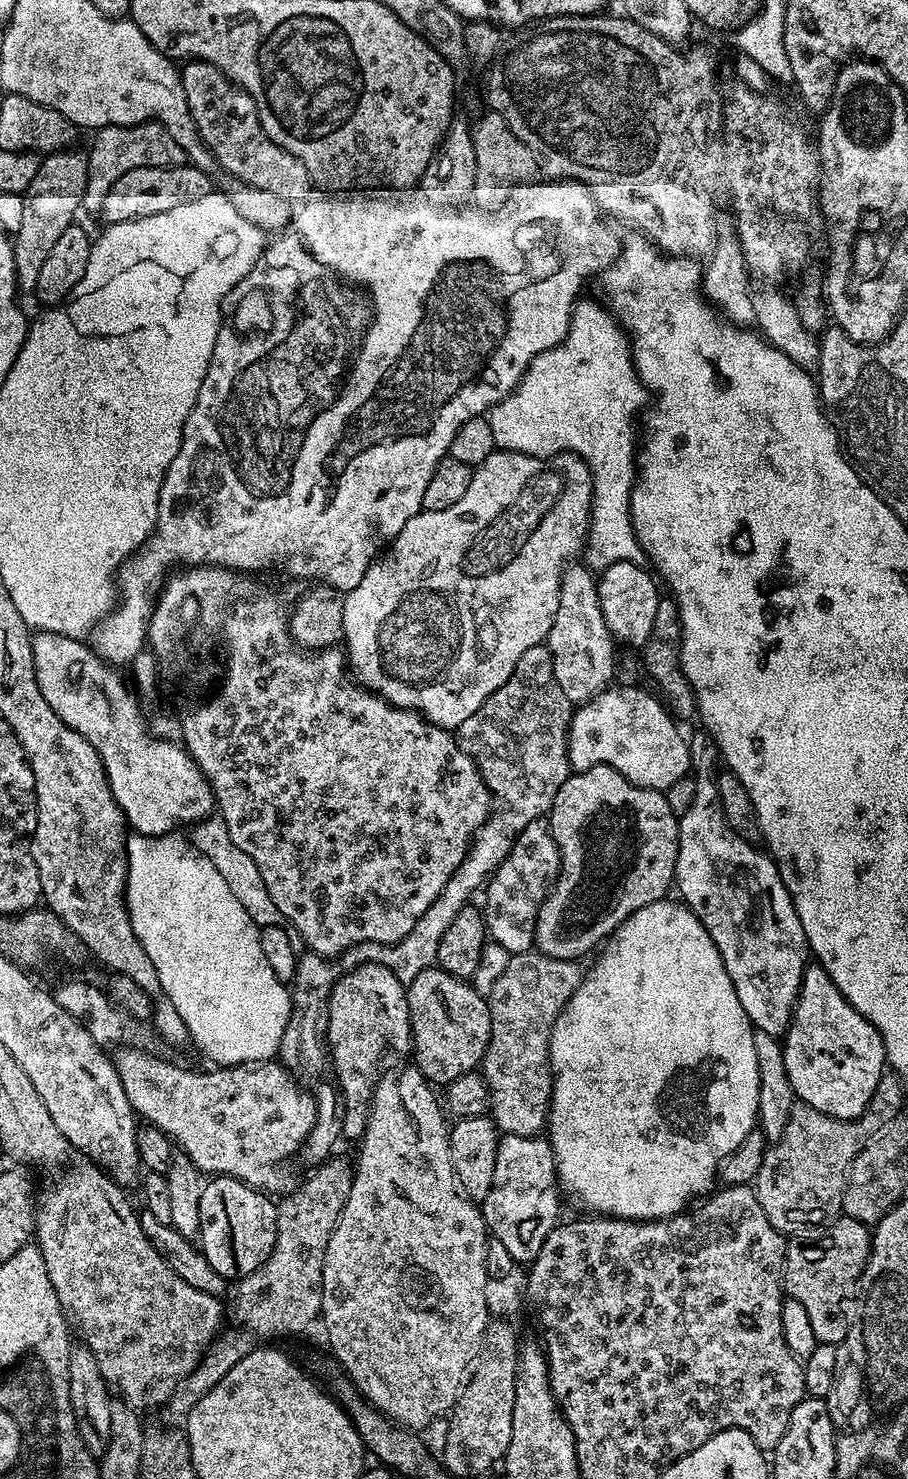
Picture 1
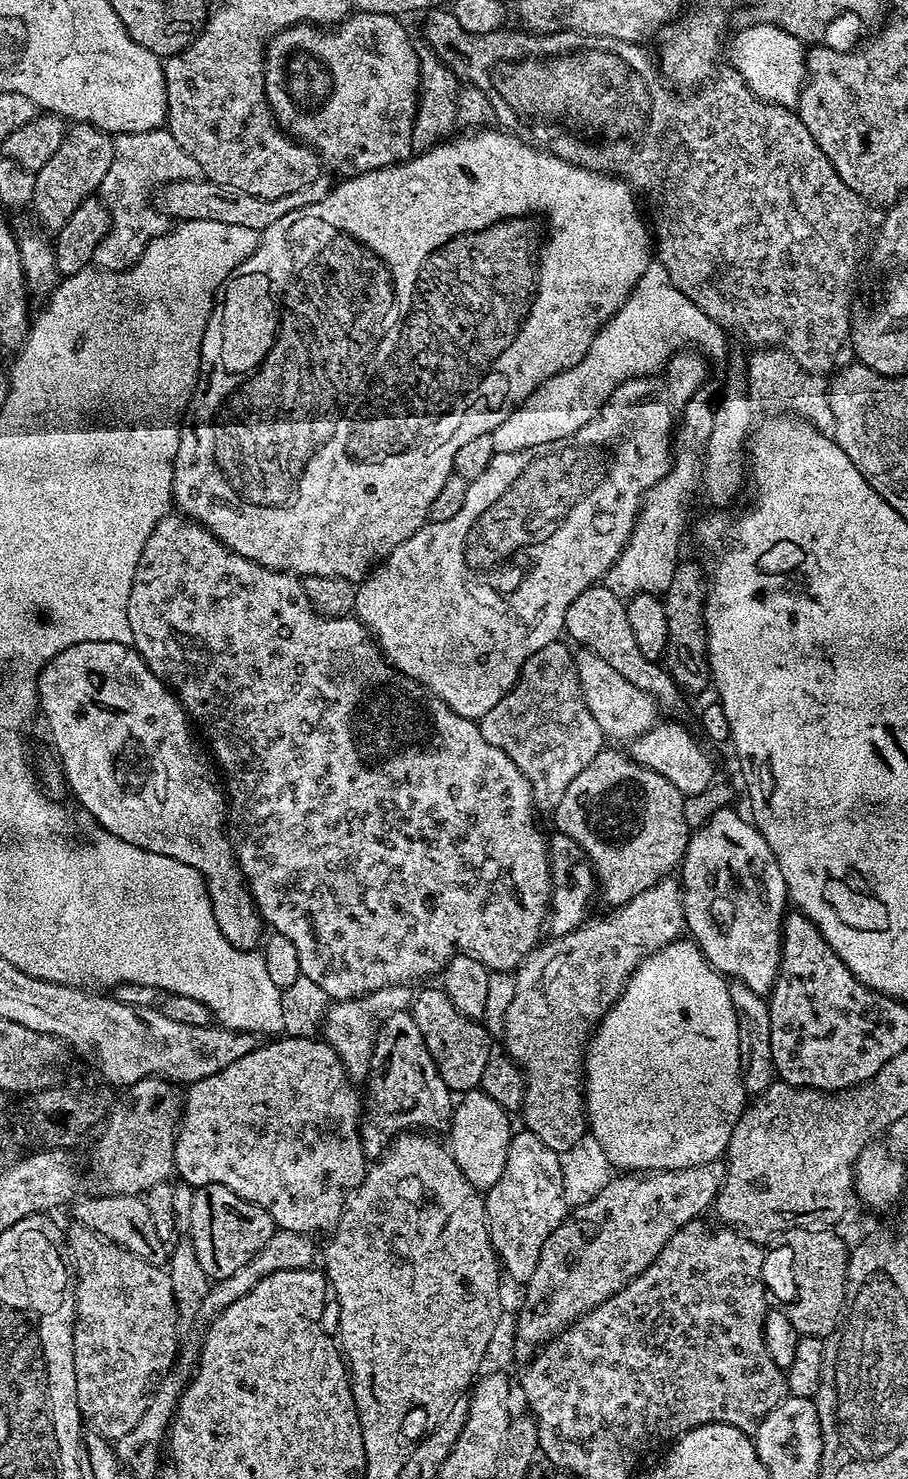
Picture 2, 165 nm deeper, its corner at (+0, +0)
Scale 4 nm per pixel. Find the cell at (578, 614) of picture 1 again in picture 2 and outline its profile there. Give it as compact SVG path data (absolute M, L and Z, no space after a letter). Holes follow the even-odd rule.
M580 650L575 653L576 657L576 678L580 684L580 693L590 710L594 714L594 722L604 731L605 737L609 741L624 740L631 742L643 732L648 732L655 724L658 723L658 709L655 700L650 698L638 686L626 682L622 674L614 670L598 654L587 650Z

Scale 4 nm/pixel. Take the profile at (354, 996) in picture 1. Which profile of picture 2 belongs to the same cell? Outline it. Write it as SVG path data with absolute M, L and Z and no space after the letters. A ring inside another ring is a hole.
M397 1010L377 1028L366 1087L368 1096L366 1092L360 1121L365 1157L383 1156L393 1139L409 1130L436 1130L432 1128L443 1124L445 1127L452 1119L453 1093L449 1092L446 1082L442 1082L411 1011Z

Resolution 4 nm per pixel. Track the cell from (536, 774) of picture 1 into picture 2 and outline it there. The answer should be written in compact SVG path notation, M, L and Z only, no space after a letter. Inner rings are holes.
M557 642L542 646L522 666L520 676L512 683L512 689L508 691L485 716L480 717L480 733L482 738L490 744L502 750L518 770L527 778L532 791L532 803L541 813L555 813L558 802L562 802L570 782L594 762L594 758L602 751L606 744L604 731L594 722L594 714L586 706L586 702L580 693L580 684L576 678L576 657L573 649L567 643Z

